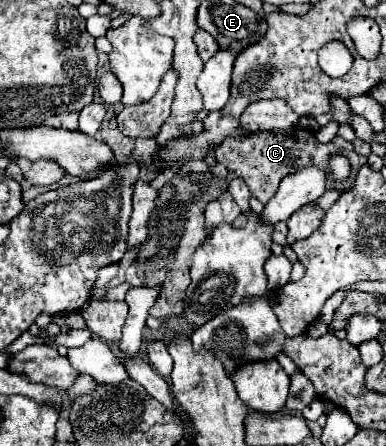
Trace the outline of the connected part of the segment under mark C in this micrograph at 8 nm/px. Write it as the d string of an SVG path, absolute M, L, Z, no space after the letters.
M289 127L283 131L279 131L279 129L277 131L257 131L257 133L251 133L249 137L235 137L235 139L223 141L215 149L215 159L219 163L223 163L231 173L245 179L251 193L263 205L277 193L277 187L287 173L293 173L293 169L299 169L305 165L329 167L329 159L333 155L343 155L349 159L351 175L357 175L357 171L367 163L367 157L355 153L353 143L349 143L341 137L335 137L331 143L323 145L315 139L315 135L311 131L299 129L299 127Z

